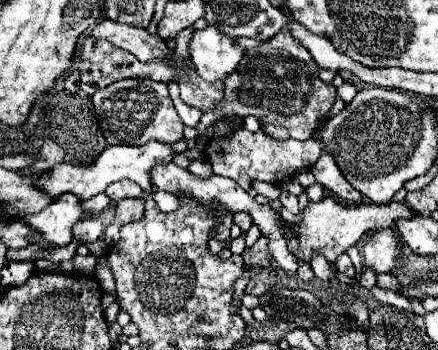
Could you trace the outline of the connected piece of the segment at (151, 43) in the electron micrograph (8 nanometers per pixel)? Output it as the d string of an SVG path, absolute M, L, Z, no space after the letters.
M103 19L101 23L95 25L93 37L107 39L115 47L135 55L139 61L153 61L153 59L175 61L173 51L157 35L151 35L147 29L135 29L131 25Z

